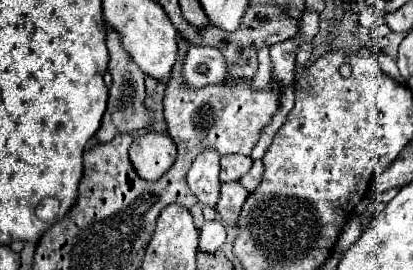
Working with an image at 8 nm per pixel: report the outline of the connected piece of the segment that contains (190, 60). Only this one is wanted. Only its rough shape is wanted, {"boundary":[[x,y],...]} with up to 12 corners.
{"boundary":[[190,46],[182,76],[186,84],[224,84],[220,50]]}

